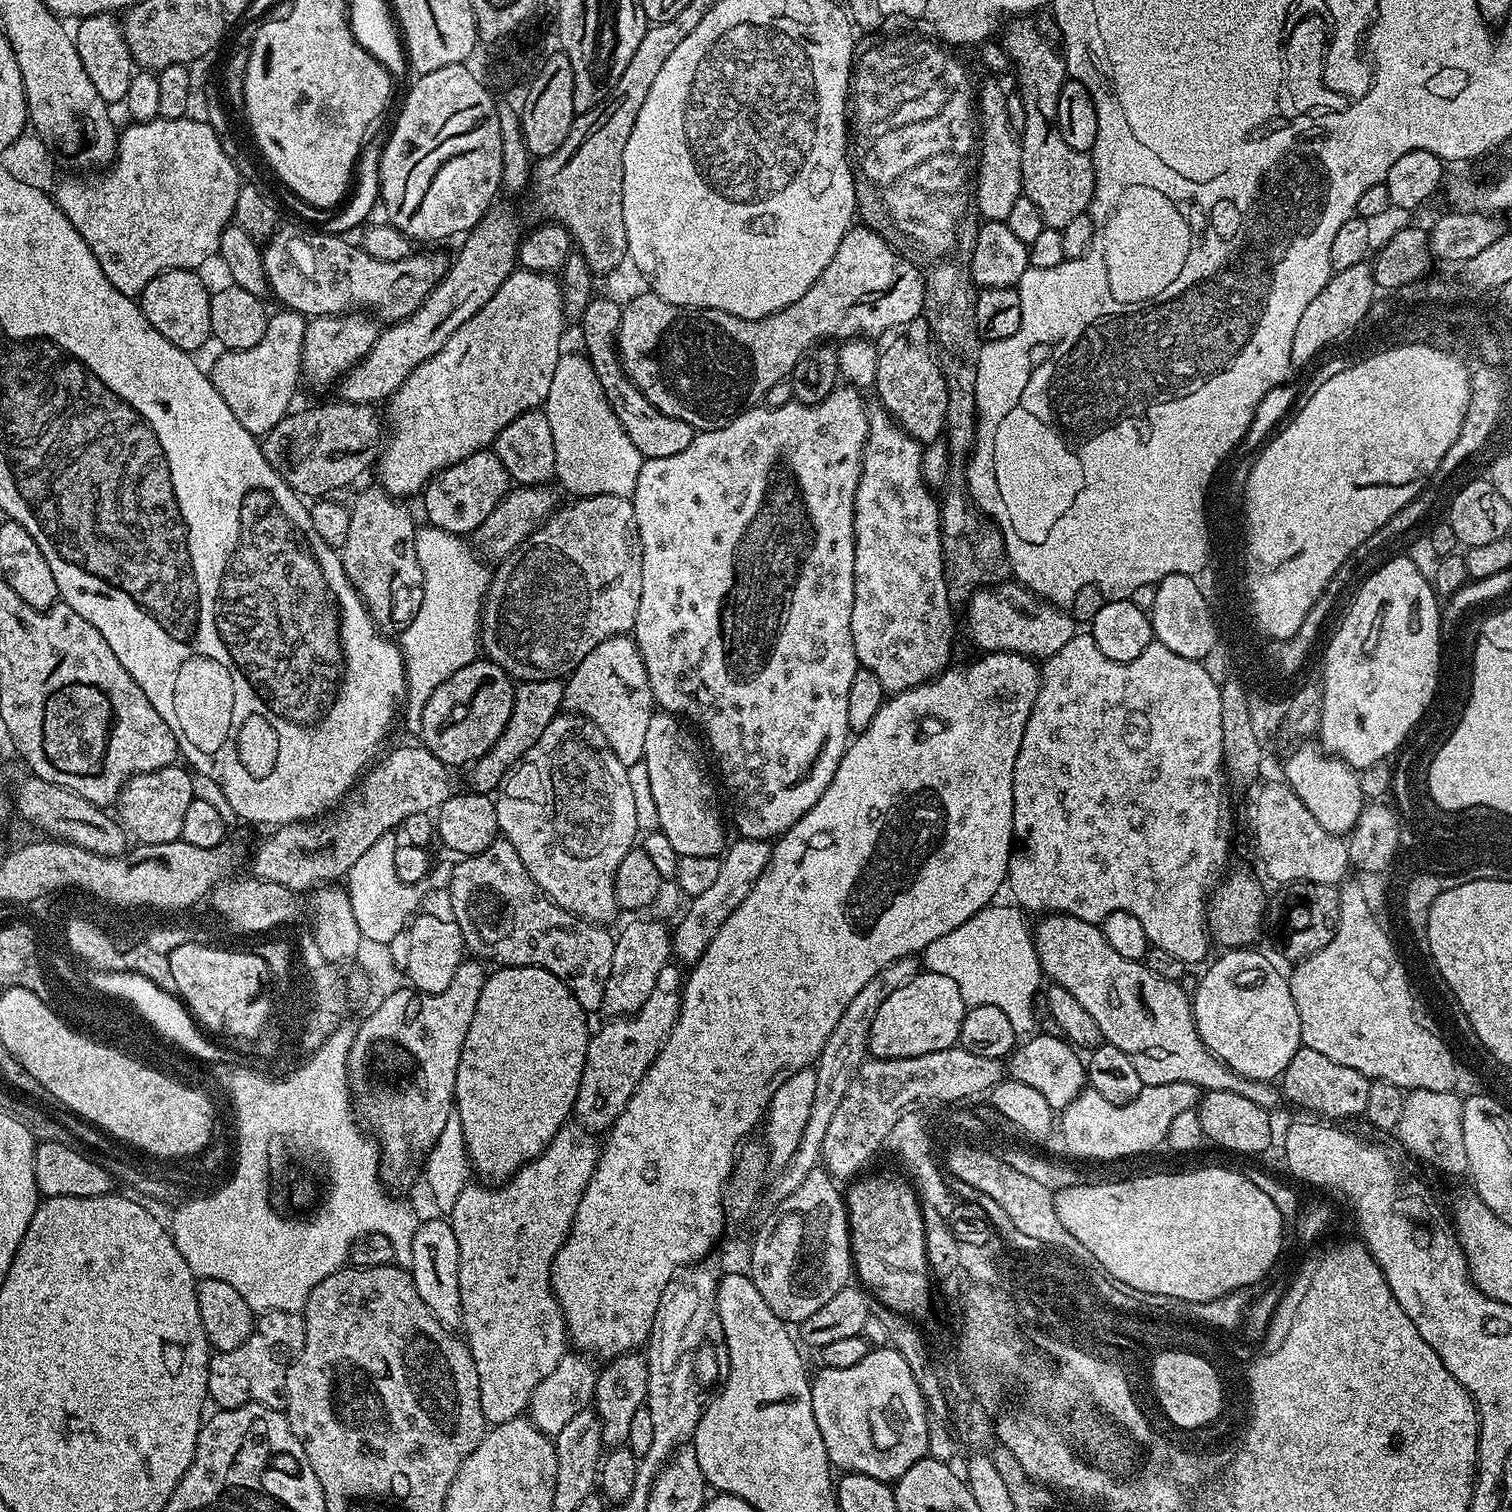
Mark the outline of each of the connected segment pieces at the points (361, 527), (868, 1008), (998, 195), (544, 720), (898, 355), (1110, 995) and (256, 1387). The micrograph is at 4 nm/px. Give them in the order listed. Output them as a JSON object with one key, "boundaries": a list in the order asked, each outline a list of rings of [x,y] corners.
{"boundaries":[[[[379,486],[366,489],[356,501],[351,501],[350,535],[347,536],[343,548],[339,549],[340,561],[354,590],[368,608],[377,629],[389,638],[404,632],[406,626],[414,622],[414,614],[418,614],[418,606],[422,606],[424,589],[424,575],[416,549],[418,524],[409,506],[407,508],[404,504],[407,503],[401,502]]],[[[905,958],[896,960],[888,968],[883,968],[878,975],[870,978],[862,990],[846,1006],[846,1014],[838,1018],[838,1026],[834,1026],[834,1034],[826,1038],[826,1046],[820,1053],[820,1059],[815,1065],[816,1089],[814,1090],[814,1106],[810,1106],[810,1118],[806,1122],[806,1130],[802,1132],[802,1142],[798,1142],[798,1150],[793,1154],[790,1162],[783,1165],[780,1178],[776,1182],[777,1201],[785,1200],[802,1182],[806,1182],[806,1176],[813,1172],[821,1163],[822,1142],[826,1139],[826,1130],[830,1127],[838,1106],[842,1106],[842,1098],[846,1098],[846,1090],[850,1090],[850,1082],[856,1077],[856,1072],[869,1059],[868,1039],[870,1038],[870,1026],[874,1022],[874,1014],[878,1014],[878,1006],[898,990],[898,986],[906,986],[916,976],[918,964],[915,959]]],[[[986,79],[990,80],[984,80],[978,84],[978,153],[980,152],[980,162],[978,158],[978,167],[974,172],[974,199],[977,213],[984,220],[1007,221],[1014,202],[1018,202],[1018,198],[1024,191],[1022,186],[1022,150],[1017,133],[1010,126],[1010,118],[1006,114],[1009,93],[996,81],[999,79]]],[[[563,679],[559,680],[526,680],[515,685],[514,706],[512,717],[504,733],[492,749],[478,761],[471,765],[471,787],[481,794],[495,793],[504,780],[506,773],[520,761],[522,754],[542,738],[546,726],[550,726],[552,719],[558,715],[564,705]]],[[[917,318],[904,325],[891,337],[885,348],[879,349],[878,374],[874,393],[880,399],[879,407],[899,424],[907,436],[927,446],[941,439],[946,422],[946,378],[934,351],[932,330],[927,319]]],[[[1051,913],[1039,920],[1042,921],[1038,926],[1035,925],[1033,940],[1043,975],[1068,990],[1078,1000],[1078,1004],[1089,1011],[1102,1031],[1105,1043],[1118,1047],[1118,1050],[1122,1050],[1130,1058],[1138,1078],[1145,1087],[1171,1082],[1190,1082],[1204,1092],[1226,1090],[1242,1094],[1242,1098],[1250,1098],[1250,1102],[1269,1110],[1275,1109],[1276,1103],[1281,1103],[1282,1096],[1275,1083],[1247,1080],[1237,1072],[1230,1071],[1202,1042],[1194,1022],[1192,1001],[1182,992],[1179,983],[1158,978],[1141,961],[1124,958],[1122,954],[1115,953],[1099,925],[1084,922],[1064,913]]],[[[265,1312],[238,1350],[216,1352],[208,1362],[208,1395],[217,1409],[243,1404],[265,1404],[283,1409],[286,1404],[286,1374],[304,1348],[304,1317],[298,1312]]]]}

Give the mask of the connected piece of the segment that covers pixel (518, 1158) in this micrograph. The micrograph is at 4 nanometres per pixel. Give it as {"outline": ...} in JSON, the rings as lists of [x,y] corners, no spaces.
{"outline":[[[500,966],[495,970],[497,972],[493,976],[491,973],[485,979],[482,998],[478,998],[478,1006],[474,1010],[474,1022],[470,1022],[466,1042],[462,1046],[462,1058],[458,1062],[456,1103],[454,1105],[455,1115],[461,1118],[462,1131],[465,1135],[465,1148],[468,1151],[471,1167],[474,1169],[475,1175],[484,1182],[509,1180],[523,1164],[529,1164],[536,1156],[541,1156],[548,1143],[558,1134],[558,1130],[569,1123],[576,1106],[576,1095],[580,1089],[580,1079],[582,1078],[582,1070],[586,1062],[586,1050],[590,1039],[589,1017],[586,1015],[584,1007],[576,1001],[574,994],[553,972],[547,972],[535,966],[531,968]]]}

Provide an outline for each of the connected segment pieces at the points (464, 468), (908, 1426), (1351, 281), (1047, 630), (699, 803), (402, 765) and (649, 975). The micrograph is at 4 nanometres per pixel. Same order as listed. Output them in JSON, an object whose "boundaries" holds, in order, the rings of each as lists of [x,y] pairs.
{"boundaries":[[[[485,450],[470,454],[470,458],[462,458],[462,462],[454,462],[454,466],[443,468],[432,477],[422,493],[422,507],[431,527],[463,537],[475,533],[476,528],[486,522],[490,510],[494,510],[509,491],[510,477],[506,466],[502,466],[495,451]]],[[[873,1347],[854,1366],[821,1367],[820,1373],[811,1377],[814,1422],[818,1422],[833,1469],[895,1482],[928,1456],[930,1411],[919,1392],[913,1365],[898,1349]]],[[[1367,263],[1350,266],[1350,270],[1335,273],[1326,286],[1322,286],[1310,306],[1302,313],[1302,319],[1294,330],[1294,342],[1290,344],[1290,358],[1293,365],[1308,364],[1327,344],[1335,342],[1339,336],[1347,334],[1351,328],[1361,327],[1370,310],[1373,300],[1378,296],[1376,281],[1372,279],[1372,270]]],[[[1005,582],[976,589],[967,601],[968,632],[978,647],[989,652],[1017,652],[1043,662],[1058,654],[1078,635],[1076,624],[1063,607],[1049,604],[1019,582]]],[[[653,711],[650,726],[646,729],[646,750],[642,763],[646,766],[646,774],[650,774],[650,794],[654,794],[654,803],[658,805],[659,831],[670,838],[670,846],[681,856],[690,858],[706,858],[720,856],[726,847],[724,840],[724,820],[720,817],[720,808],[712,797],[712,780],[692,745],[692,740],[684,736],[680,729],[681,721],[671,712]]],[[[417,744],[417,746],[402,746],[394,751],[392,751],[387,757],[387,754],[363,777],[361,781],[358,795],[354,802],[348,805],[346,808],[341,807],[337,814],[338,816],[332,821],[328,828],[324,830],[323,826],[320,825],[320,822],[297,822],[294,824],[285,824],[283,826],[277,827],[275,829],[276,832],[273,836],[268,836],[264,841],[261,842],[260,845],[256,848],[256,853],[251,853],[250,856],[250,864],[252,860],[252,872],[251,875],[255,877],[257,880],[265,880],[266,882],[278,882],[278,886],[286,886],[289,888],[291,892],[300,894],[303,893],[302,890],[309,891],[313,889],[317,884],[328,884],[337,880],[343,879],[345,875],[349,872],[352,865],[356,863],[356,861],[365,854],[366,850],[380,838],[380,836],[384,835],[386,832],[391,832],[398,827],[403,825],[403,822],[408,818],[408,816],[412,816],[412,814],[422,813],[422,812],[432,812],[436,809],[439,809],[442,802],[449,799],[454,794],[454,788],[452,788],[452,778],[449,774],[451,772],[449,767],[442,763],[442,761],[436,758],[434,755],[430,754],[428,748],[425,748],[422,744]]],[[[632,918],[628,925],[621,932],[615,933],[616,941],[614,942],[614,962],[610,966],[610,978],[606,980],[606,990],[604,991],[604,1007],[605,1013],[609,1017],[633,1016],[642,1006],[642,1002],[646,1002],[646,998],[650,998],[650,994],[657,991],[660,975],[664,972],[664,963],[670,960],[672,956],[672,932],[660,920],[636,920],[640,918]]]]}

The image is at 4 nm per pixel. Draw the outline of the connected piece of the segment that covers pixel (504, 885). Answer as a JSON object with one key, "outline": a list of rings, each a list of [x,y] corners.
{"outline":[[[497,838],[494,843],[473,856],[465,856],[459,861],[460,865],[452,872],[452,877],[448,880],[448,897],[450,904],[484,904],[484,888],[486,884],[492,886],[494,896],[498,896],[498,904],[542,904],[546,902],[548,897],[540,887],[534,882],[534,878],[530,878],[530,874],[526,870],[526,866],[522,862],[522,858],[518,858],[518,850],[514,850],[514,846],[510,846],[510,842],[503,838]]]}

